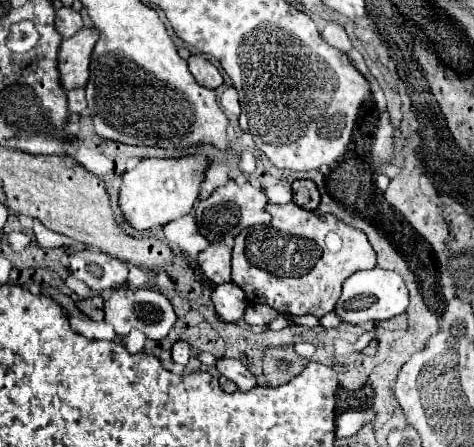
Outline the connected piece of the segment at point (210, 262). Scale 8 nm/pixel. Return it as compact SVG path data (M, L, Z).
M210 244L198 254L198 264L202 272L214 284L230 282L230 248L226 244Z

